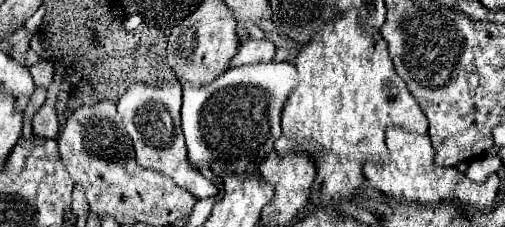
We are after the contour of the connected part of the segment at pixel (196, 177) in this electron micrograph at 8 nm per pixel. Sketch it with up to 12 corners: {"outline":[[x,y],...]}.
{"outline":[[134,83],[116,101],[136,161],[196,199],[218,187],[192,167],[182,89]]}

